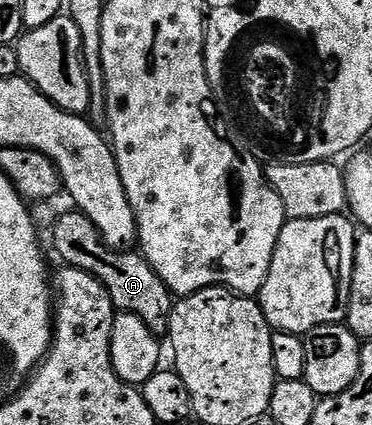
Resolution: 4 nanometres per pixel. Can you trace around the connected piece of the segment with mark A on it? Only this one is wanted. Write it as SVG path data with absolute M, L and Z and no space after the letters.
M69 209L66 215L58 217L53 227L53 247L62 264L78 267L80 271L94 275L107 289L118 312L126 311L139 317L139 321L143 321L143 325L147 325L147 329L159 337L168 332L175 296L144 255L133 249L118 249L102 243L96 225L76 209Z

